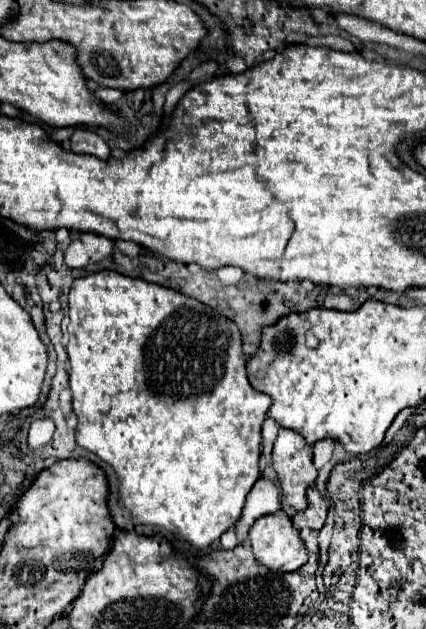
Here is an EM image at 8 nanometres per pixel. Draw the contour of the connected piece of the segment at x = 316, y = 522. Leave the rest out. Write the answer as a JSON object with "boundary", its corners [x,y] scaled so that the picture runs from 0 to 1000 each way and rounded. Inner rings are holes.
{"boundary":[[[730,771],[721,777],[721,809],[716,812],[697,812],[688,819],[688,831],[697,841],[754,841],[772,812],[772,800],[768,793],[749,784],[749,777],[739,771]]]}

